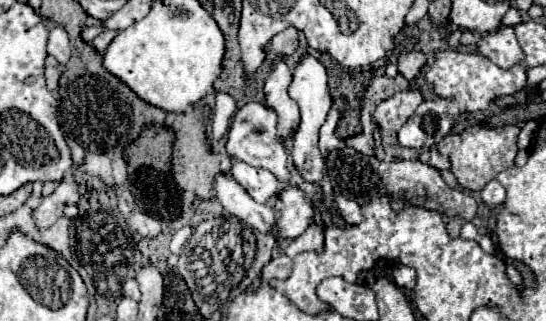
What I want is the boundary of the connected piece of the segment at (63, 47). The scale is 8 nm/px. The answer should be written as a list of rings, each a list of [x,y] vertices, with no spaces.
[[[56,26],[50,30],[48,54],[54,56],[60,64],[66,64],[70,60],[70,42],[68,42],[68,34],[62,26]]]

